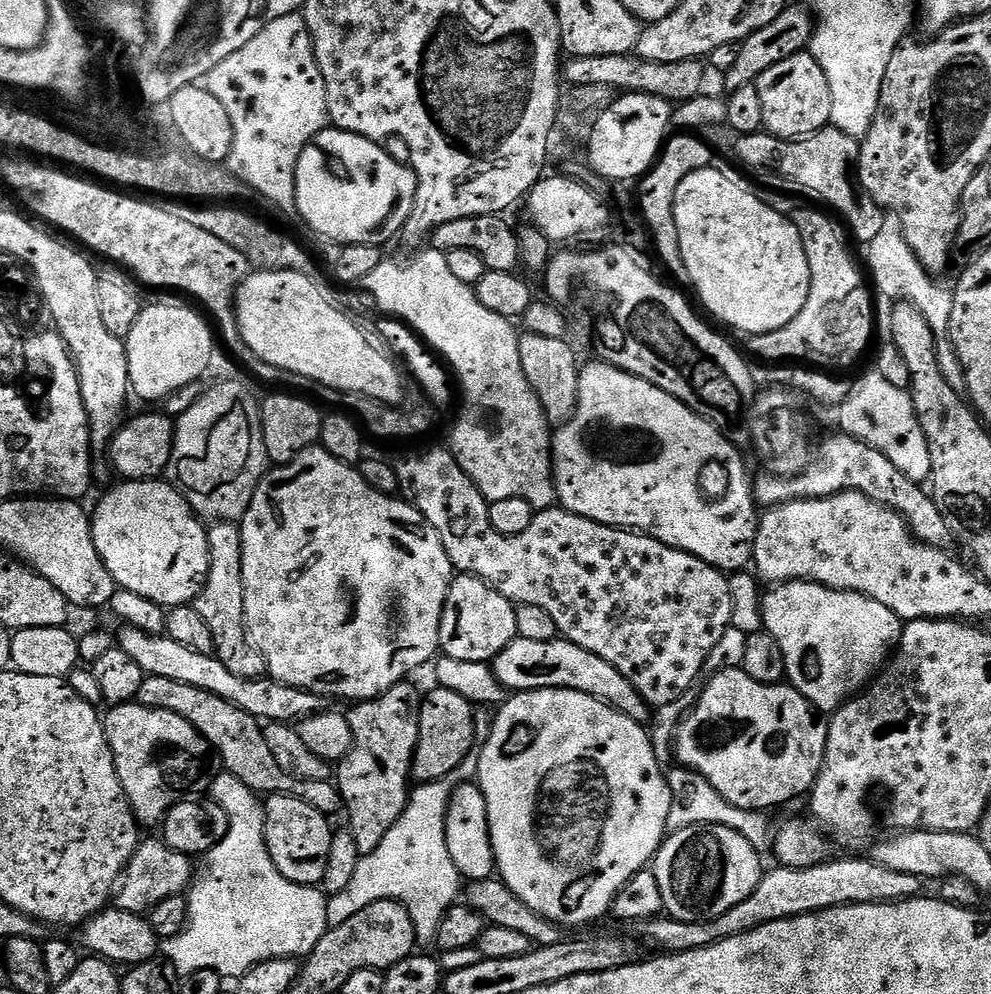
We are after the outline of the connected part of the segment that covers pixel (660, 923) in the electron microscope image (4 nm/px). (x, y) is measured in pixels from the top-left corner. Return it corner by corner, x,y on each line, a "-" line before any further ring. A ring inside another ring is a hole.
838,860
816,864
813,868
785,868
776,866
773,872
765,871
758,886
738,906
726,910
710,922
687,924
671,918
645,920
639,925
639,939
645,945
653,944
656,950
671,950
673,953
689,952
734,938
743,932
761,928
775,920
789,920
827,908
842,908
846,904
886,904
898,900
910,900
921,895
921,877
895,872
869,860

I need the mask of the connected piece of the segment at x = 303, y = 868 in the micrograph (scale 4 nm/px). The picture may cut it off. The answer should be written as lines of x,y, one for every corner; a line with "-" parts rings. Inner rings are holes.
272,794
263,801
263,805
266,846
274,866
278,866
278,870
290,882
319,885
326,874
334,831
333,825
328,825
329,817
299,796

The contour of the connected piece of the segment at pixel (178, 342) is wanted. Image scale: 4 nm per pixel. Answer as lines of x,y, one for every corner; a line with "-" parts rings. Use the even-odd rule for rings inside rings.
152,304
149,308
148,305
141,307
138,322
134,322
134,330
130,330
126,338
131,391
135,395
137,392
144,400
160,402
174,390
182,390
182,386
190,386
190,382
203,377
203,372
212,364
212,332
208,329
209,321
201,316
184,304

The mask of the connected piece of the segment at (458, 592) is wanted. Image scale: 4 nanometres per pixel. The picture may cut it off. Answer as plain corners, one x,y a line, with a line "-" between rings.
460,574
455,577
446,594
446,602
442,610
442,622
440,623
440,647
439,651
450,658
458,658
458,662
478,662
488,664
495,661
506,646
510,646
512,640
517,639
516,631
517,605
507,600
498,589
493,588
487,581
473,574

